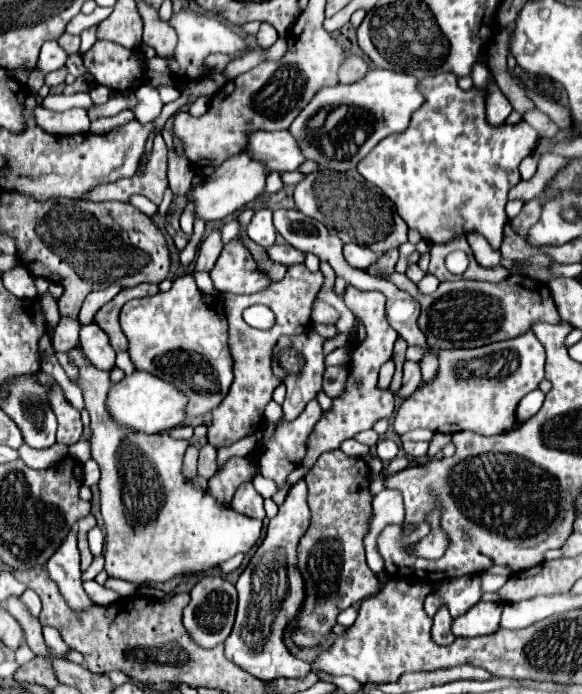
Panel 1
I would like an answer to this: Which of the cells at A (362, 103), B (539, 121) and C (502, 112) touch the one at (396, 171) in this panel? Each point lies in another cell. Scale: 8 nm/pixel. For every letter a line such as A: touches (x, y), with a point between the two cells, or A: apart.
A: touches (398, 132)
B: touches (532, 127)
C: touches (489, 121)

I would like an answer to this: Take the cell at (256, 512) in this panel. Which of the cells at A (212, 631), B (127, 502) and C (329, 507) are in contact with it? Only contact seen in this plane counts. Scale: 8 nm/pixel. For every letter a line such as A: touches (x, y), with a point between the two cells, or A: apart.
A: apart
B: touches (244, 514)
C: apart

